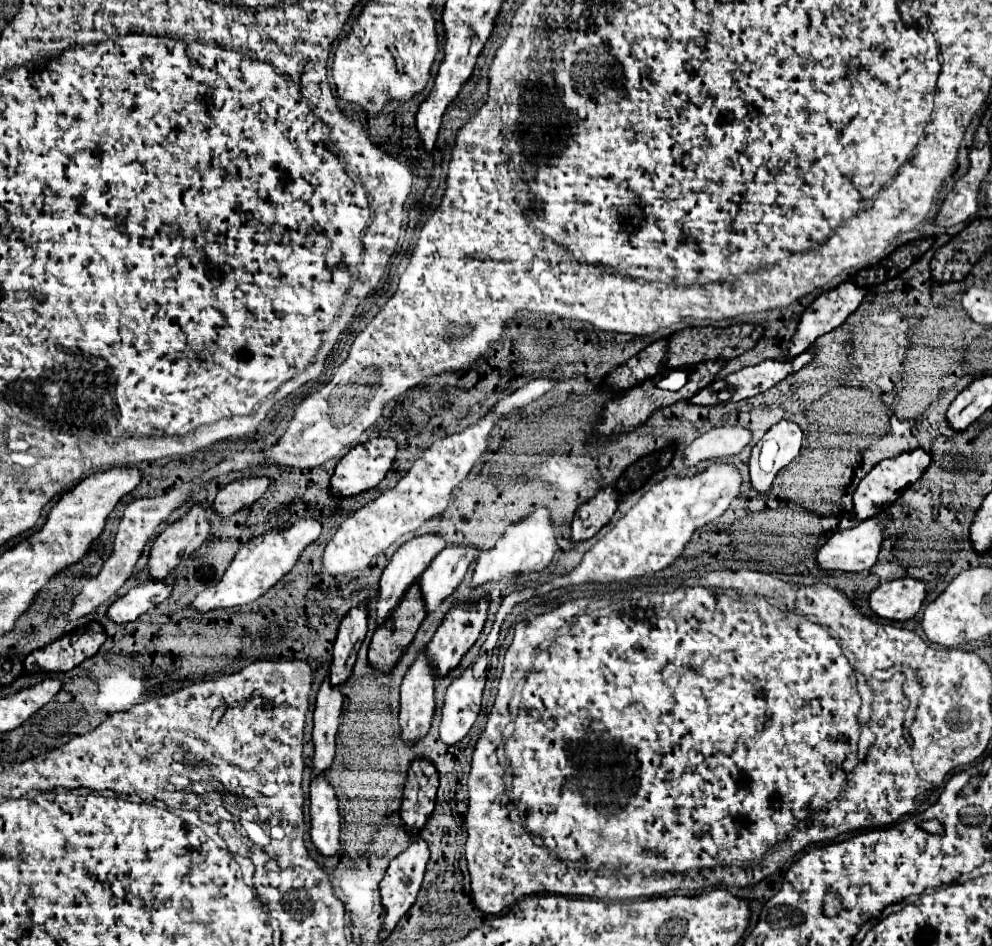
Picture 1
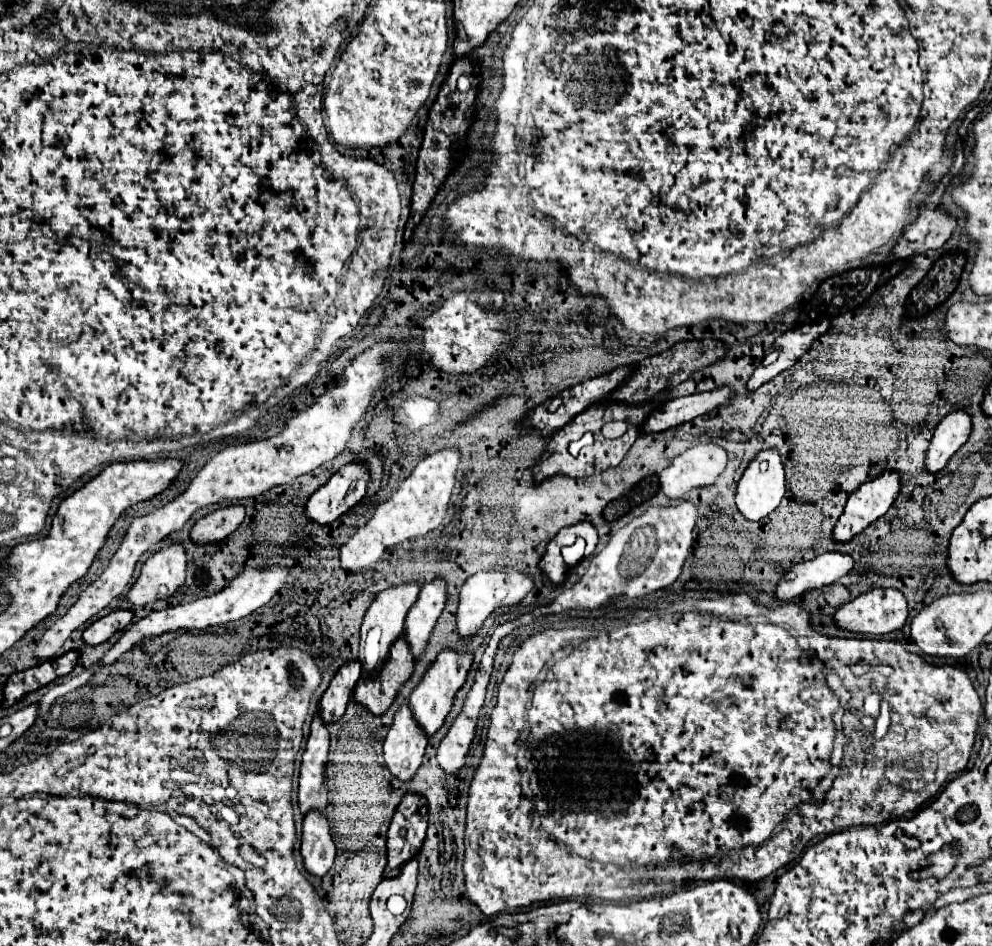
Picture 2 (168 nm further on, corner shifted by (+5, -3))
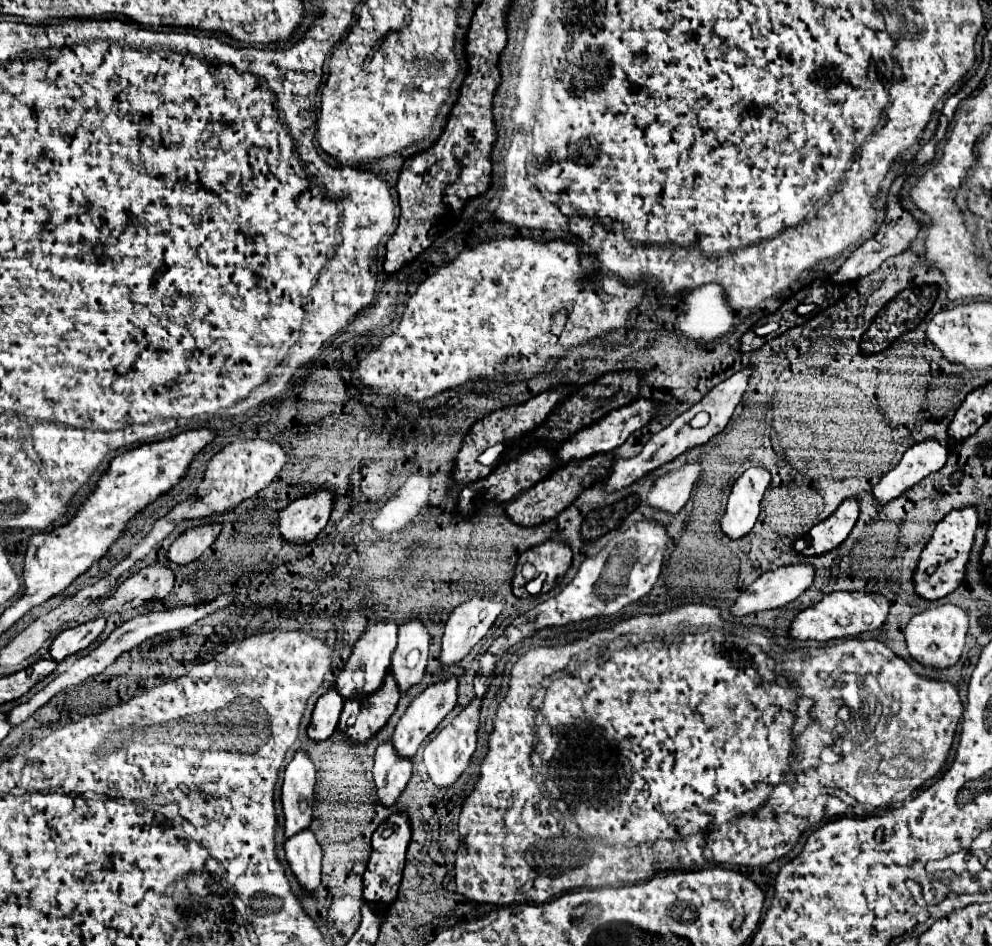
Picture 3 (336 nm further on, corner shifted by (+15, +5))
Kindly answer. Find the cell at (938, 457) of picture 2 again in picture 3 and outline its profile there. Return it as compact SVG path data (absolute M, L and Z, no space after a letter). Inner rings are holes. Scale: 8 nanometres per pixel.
M929 439L909 447L895 469L881 477L873 487L873 501L883 507L889 501L901 497L911 487L919 485L927 475L937 473L947 461L947 445Z

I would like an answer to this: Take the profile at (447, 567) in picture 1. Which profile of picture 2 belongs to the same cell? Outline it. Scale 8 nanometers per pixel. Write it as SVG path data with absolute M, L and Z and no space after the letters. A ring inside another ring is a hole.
M435 577L433 581L423 585L415 605L407 613L405 639L409 641L415 659L421 657L429 633L443 611L443 599L447 599L447 581L443 577Z

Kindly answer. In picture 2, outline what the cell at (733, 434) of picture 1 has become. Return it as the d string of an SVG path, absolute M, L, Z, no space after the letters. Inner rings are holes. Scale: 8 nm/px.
M697 443L679 453L667 469L661 471L661 491L667 497L681 499L689 489L711 485L725 469L729 453L717 443Z

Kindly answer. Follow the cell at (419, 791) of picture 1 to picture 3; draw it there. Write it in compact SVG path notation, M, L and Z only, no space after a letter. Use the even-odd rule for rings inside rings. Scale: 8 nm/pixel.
M393 813L387 821L383 821L377 831L373 833L373 841L371 841L371 857L367 863L367 871L363 875L363 899L365 901L381 901L381 905L393 905L397 891L399 891L399 883L401 883L401 873L405 867L405 851L409 847L409 839L411 839L411 827L409 827L409 819L405 813Z

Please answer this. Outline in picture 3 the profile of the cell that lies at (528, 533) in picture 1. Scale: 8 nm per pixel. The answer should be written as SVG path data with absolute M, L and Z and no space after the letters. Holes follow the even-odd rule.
M473 597L453 609L443 635L443 649L441 649L441 667L451 667L461 663L465 655L483 639L487 637L489 629L493 627L497 615L503 611L501 597Z

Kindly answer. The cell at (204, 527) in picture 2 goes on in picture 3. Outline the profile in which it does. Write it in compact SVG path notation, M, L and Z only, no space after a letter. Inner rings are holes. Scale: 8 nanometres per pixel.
M209 523L209 525L195 527L191 531L185 531L183 535L179 535L173 541L173 545L167 553L167 559L177 565L187 565L187 563L199 559L203 555L203 551L213 545L219 531L221 531L219 523Z

